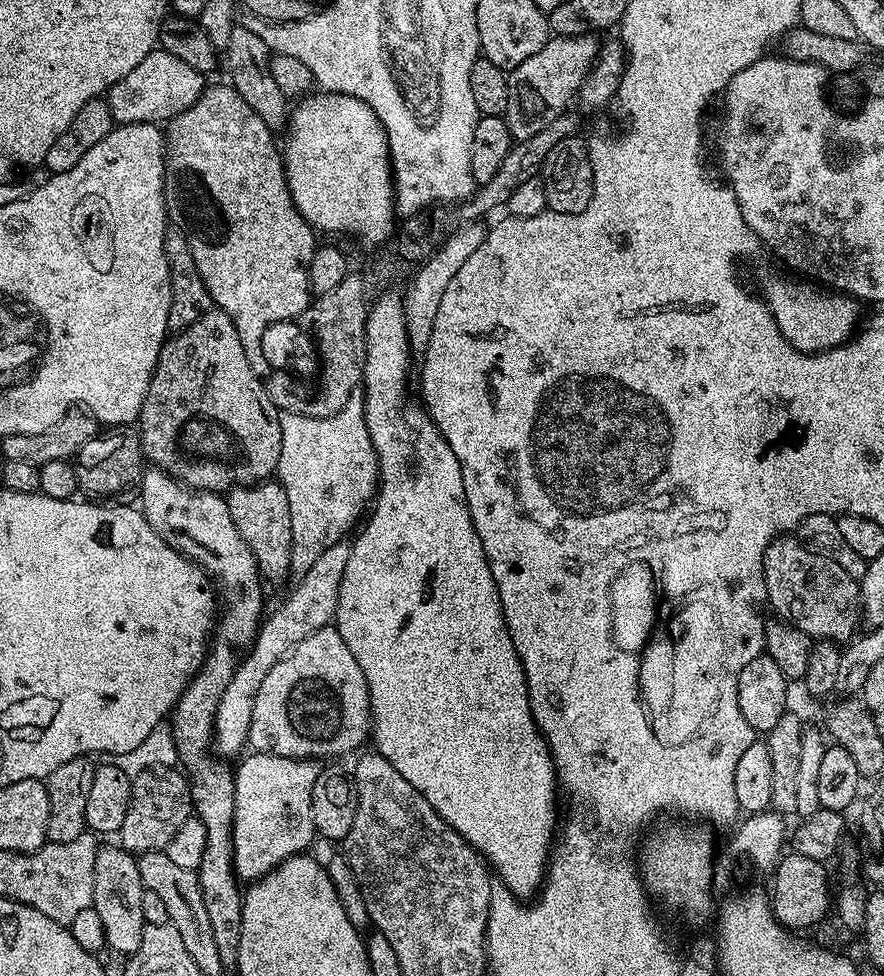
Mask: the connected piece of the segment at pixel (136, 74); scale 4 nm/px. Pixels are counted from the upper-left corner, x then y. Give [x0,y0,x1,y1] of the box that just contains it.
[106,47,206,125]

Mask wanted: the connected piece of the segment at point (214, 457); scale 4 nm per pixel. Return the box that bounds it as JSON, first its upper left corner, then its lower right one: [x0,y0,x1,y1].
[138,310,282,494]

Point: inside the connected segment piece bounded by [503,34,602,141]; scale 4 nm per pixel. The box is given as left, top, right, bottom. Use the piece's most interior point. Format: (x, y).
(540, 90)

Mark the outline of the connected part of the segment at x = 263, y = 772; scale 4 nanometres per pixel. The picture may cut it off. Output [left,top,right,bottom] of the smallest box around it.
[232,752,322,881]

